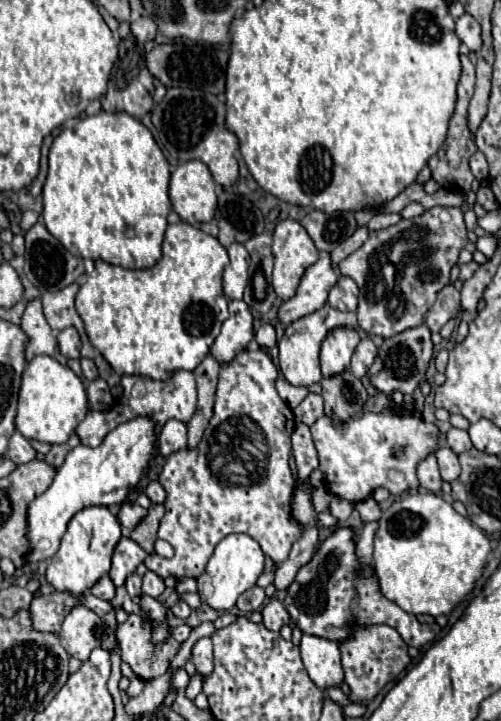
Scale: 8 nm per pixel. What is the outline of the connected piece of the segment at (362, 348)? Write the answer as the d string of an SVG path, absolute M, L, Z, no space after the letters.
M364 337L360 339L358 347L354 349L354 355L352 355L352 363L350 363L350 371L358 377L358 379L364 379L366 375L366 369L372 365L372 359L376 357L376 345L370 337Z

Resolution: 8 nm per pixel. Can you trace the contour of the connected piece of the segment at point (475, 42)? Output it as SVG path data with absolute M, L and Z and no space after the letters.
M464 13L462 17L456 19L456 35L460 37L460 41L470 51L480 51L480 47L482 47L480 25L478 25L478 21L470 13Z

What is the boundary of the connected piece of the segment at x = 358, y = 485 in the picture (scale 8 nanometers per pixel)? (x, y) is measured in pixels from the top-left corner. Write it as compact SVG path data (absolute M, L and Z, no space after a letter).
M389 411L364 413L362 417L336 425L330 417L320 417L312 427L312 439L318 451L318 469L324 473L326 489L350 503L372 495L376 487L386 487L392 495L414 493L418 489L416 463L436 451L438 429L424 423L416 414L398 415Z

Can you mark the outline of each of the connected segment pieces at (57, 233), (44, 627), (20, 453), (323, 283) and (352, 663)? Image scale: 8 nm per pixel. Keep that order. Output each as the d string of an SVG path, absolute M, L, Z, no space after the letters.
M120 111L88 115L74 127L64 129L50 147L48 177L42 189L46 229L68 249L78 251L84 259L102 259L112 265L144 269L152 267L162 255L162 239L166 231L166 217L170 211L168 197L170 169L168 161L156 145L148 127L136 117Z
M54 591L52 595L42 595L32 601L30 611L32 611L32 623L36 631L46 631L46 633L58 633L64 617L74 609L82 605L82 595L72 595L66 591Z
M14 433L8 441L8 453L6 453L8 459L12 459L14 463L28 463L36 457L36 451L32 449L30 441L22 437L22 433Z
M322 253L322 257L302 275L296 295L280 305L278 321L282 325L290 325L292 321L320 309L328 299L328 291L336 285L336 279L338 277L328 263L328 255Z
M370 625L370 627L354 627L350 637L340 643L344 681L350 685L348 701L366 705L376 697L386 683L390 683L396 675L400 675L410 663L408 645L400 637L400 633L388 625Z

